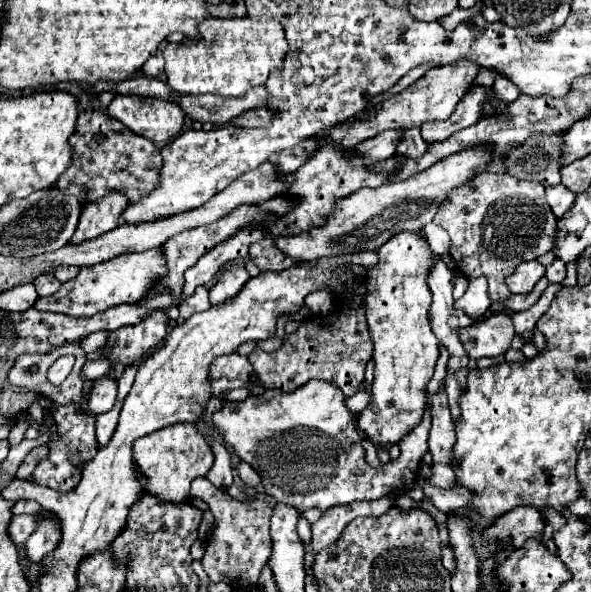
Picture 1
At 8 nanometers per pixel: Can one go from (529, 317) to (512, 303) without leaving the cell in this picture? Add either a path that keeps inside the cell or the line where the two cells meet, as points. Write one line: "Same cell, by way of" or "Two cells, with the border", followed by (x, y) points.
Two cells, with the border (510, 311), (522, 312), (533, 307), (551, 283)

